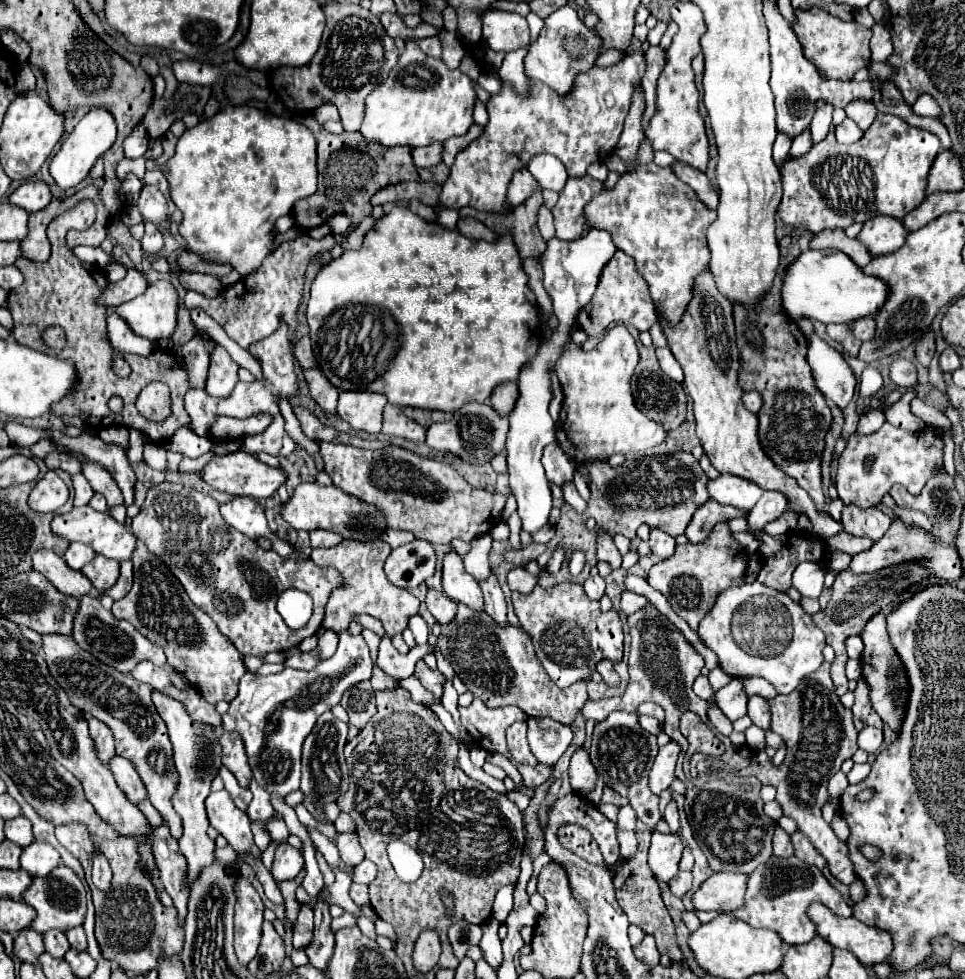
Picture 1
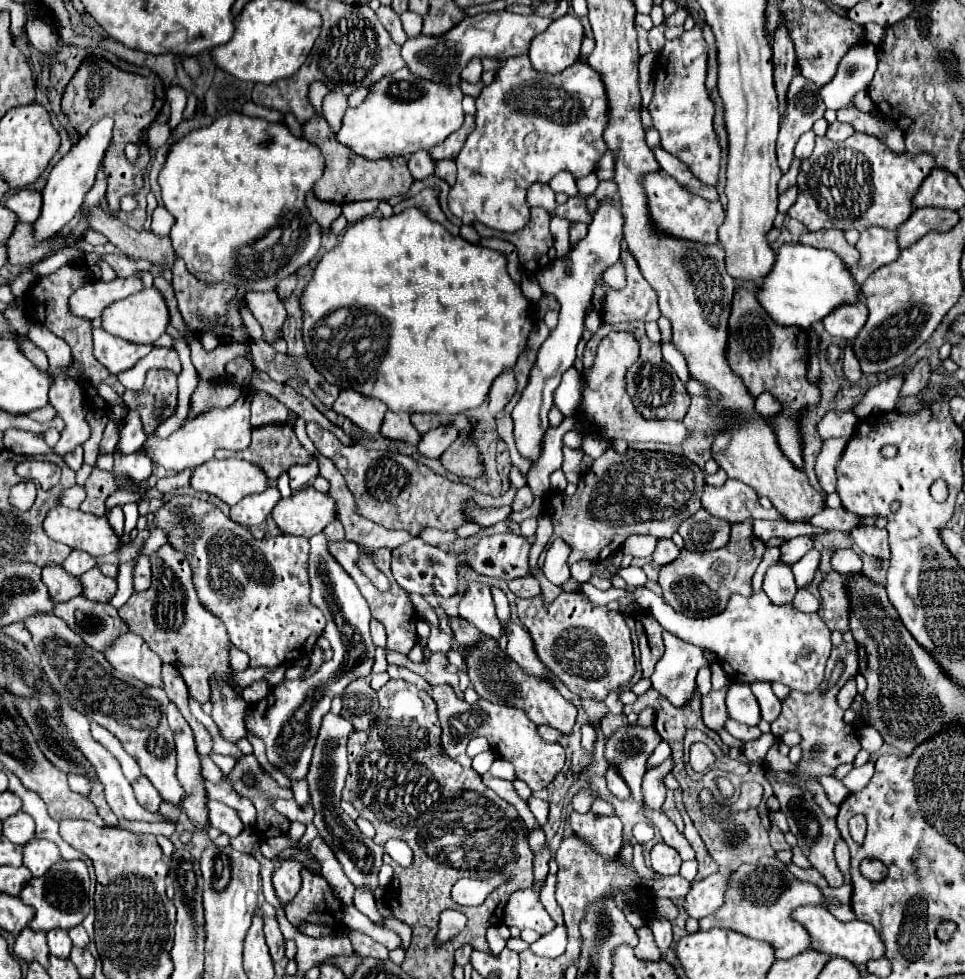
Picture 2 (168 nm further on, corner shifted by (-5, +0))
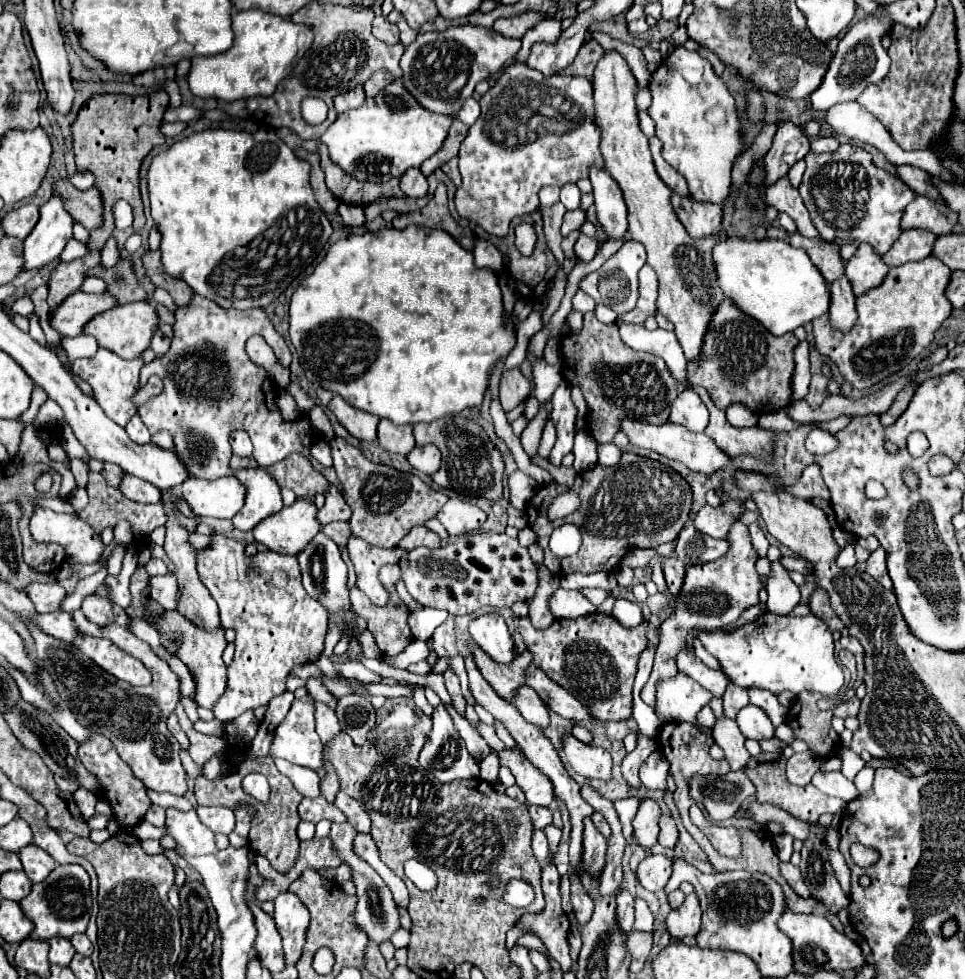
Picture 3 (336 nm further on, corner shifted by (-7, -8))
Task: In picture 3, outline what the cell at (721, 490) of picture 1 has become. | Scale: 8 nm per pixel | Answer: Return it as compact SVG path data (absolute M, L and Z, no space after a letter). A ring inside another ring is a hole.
M729 500L725 506L719 506L719 508L711 508L705 504L695 514L693 526L695 530L711 538L725 538L727 530L733 526L733 522L739 518L743 510L745 510L743 502L737 502L737 500Z

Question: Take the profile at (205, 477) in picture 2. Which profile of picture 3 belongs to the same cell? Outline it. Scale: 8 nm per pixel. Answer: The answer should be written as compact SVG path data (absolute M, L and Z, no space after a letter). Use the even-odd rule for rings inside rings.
M233 476L217 480L187 478L181 484L181 498L195 516L233 518L245 502L245 488Z

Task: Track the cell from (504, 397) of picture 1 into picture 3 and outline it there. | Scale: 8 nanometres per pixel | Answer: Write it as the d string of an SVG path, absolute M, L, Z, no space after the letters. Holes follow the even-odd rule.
M519 368L507 370L499 382L499 398L501 398L503 410L509 412L515 406L519 406L523 400L527 400L531 394L531 388L533 388L531 380Z

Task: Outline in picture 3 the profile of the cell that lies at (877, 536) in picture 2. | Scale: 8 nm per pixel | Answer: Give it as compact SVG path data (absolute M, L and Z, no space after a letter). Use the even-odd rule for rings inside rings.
M877 548L877 550L869 556L869 560L867 560L867 572L869 572L883 588L887 588L887 590L893 592L893 582L891 582L889 574L887 574L885 550L883 550L883 548Z

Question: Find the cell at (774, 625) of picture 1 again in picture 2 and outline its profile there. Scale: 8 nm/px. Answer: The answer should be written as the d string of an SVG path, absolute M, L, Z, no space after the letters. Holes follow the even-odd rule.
M645 586L635 590L627 588L625 596L645 612L653 614L671 634L711 650L731 682L781 682L799 692L813 692L823 682L825 662L831 652L829 628L817 614L805 614L793 604L773 604L763 590L751 594L751 598L733 594L723 612L699 620L675 612L663 602L663 596Z

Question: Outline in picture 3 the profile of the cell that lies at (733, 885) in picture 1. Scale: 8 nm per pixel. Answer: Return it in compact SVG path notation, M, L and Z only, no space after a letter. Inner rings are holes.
M689 894L685 902L677 910L671 910L665 920L665 928L669 936L677 940L685 936L697 936L699 926L701 926L701 908L695 894Z

